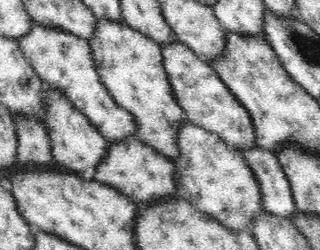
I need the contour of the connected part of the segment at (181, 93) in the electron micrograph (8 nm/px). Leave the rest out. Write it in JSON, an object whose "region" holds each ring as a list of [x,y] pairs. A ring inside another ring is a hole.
{"region":[[[177,40],[173,43],[161,43],[161,53],[163,68],[167,70],[173,94],[184,109],[190,123],[207,132],[215,133],[227,145],[239,151],[256,147],[257,136],[255,136],[255,127],[248,109],[243,108],[238,98],[227,88],[227,85],[224,85],[211,64],[199,59],[189,46]]]}

